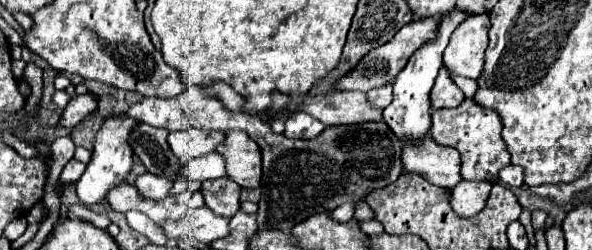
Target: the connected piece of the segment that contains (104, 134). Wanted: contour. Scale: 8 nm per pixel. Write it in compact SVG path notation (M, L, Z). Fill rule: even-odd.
M107 117L97 139L95 139L95 147L93 147L93 159L89 161L85 173L81 175L81 179L77 181L77 197L79 197L79 203L91 207L91 205L97 205L97 203L103 203L107 201L107 195L111 189L117 189L121 183L125 183L125 179L129 177L131 173L131 167L133 167L133 151L127 143L127 137L133 129L137 121L135 119L117 119L115 117Z

